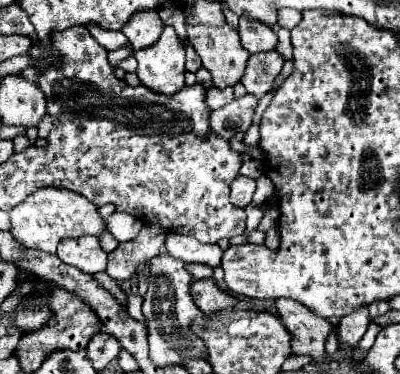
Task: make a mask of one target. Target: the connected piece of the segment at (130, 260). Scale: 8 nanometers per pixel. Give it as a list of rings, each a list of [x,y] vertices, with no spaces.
[[[146,225],[138,233],[136,239],[120,243],[110,255],[108,255],[108,267],[106,273],[114,279],[130,279],[138,265],[144,261],[150,261],[154,255],[162,251],[164,245],[164,229],[158,225]]]

